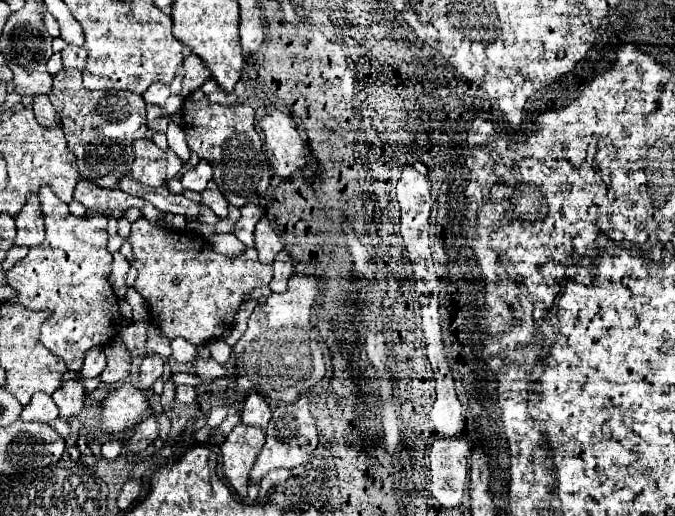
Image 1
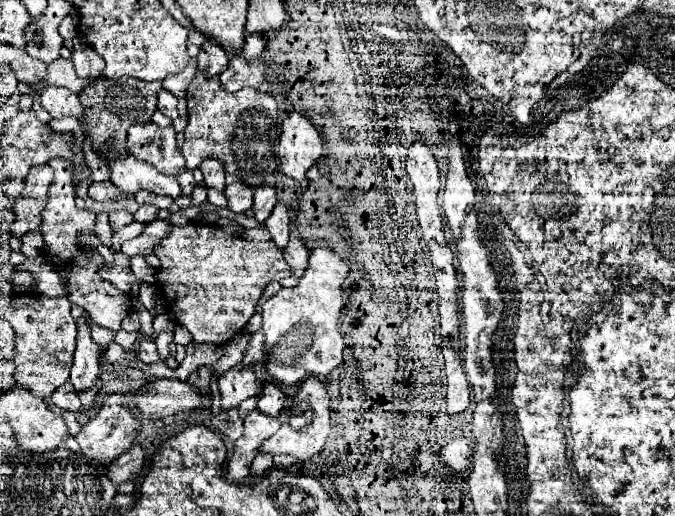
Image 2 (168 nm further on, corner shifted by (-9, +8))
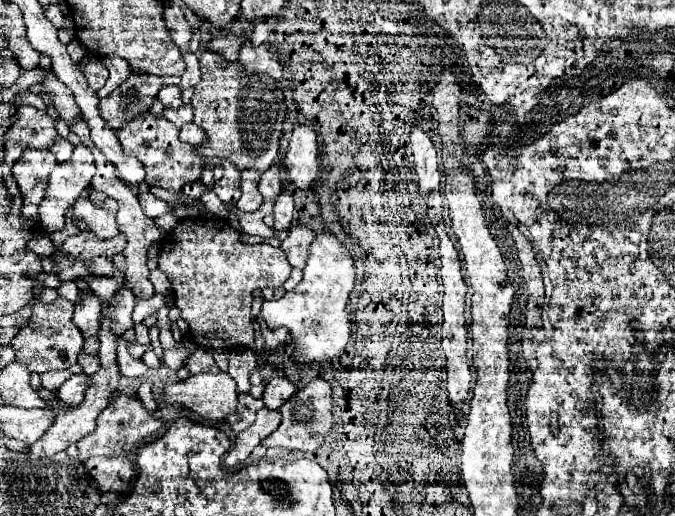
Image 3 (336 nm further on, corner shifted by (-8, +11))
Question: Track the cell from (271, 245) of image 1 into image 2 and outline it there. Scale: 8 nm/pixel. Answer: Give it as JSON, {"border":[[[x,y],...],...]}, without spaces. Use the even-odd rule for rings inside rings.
{"border":[[[276,203],[276,207],[272,209],[272,215],[266,219],[266,229],[272,235],[272,241],[278,245],[278,249],[284,249],[288,245],[288,237],[290,237],[290,217],[288,217],[288,209],[280,203]]]}

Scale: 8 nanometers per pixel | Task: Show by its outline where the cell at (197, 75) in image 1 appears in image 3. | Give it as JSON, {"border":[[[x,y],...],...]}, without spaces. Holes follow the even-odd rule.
{"border":[[[219,36],[211,42],[211,50],[225,56],[229,62],[237,62],[239,48],[243,46],[243,42],[245,42],[243,36]]]}

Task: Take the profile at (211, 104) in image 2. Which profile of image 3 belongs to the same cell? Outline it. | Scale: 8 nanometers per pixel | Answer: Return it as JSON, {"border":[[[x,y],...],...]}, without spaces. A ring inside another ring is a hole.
{"border":[[[203,52],[199,64],[201,80],[191,98],[195,110],[193,124],[205,130],[209,144],[197,148],[197,152],[209,158],[227,158],[239,170],[253,168],[265,172],[277,158],[287,112],[279,82],[271,76],[247,76],[239,62],[227,62],[215,52]]]}

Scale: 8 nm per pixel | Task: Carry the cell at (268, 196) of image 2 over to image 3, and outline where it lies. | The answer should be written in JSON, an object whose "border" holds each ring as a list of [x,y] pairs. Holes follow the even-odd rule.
{"border":[[[271,166],[267,172],[263,172],[261,182],[259,182],[259,192],[265,200],[277,198],[281,194],[281,182],[283,182],[283,172],[277,166]]]}

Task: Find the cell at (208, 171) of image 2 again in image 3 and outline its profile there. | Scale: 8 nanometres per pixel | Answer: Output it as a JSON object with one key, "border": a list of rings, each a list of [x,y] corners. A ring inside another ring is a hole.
{"border":[[[223,160],[221,166],[225,170],[225,176],[219,182],[215,182],[213,190],[221,202],[235,204],[239,200],[239,176],[241,176],[241,172],[229,160]]]}

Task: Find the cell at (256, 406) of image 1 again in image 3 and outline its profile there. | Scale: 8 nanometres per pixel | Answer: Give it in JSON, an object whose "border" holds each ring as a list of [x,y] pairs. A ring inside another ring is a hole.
{"border":[[[273,376],[263,392],[263,402],[267,408],[273,408],[277,410],[283,402],[287,402],[293,394],[297,392],[297,386],[287,380],[285,376]]]}

